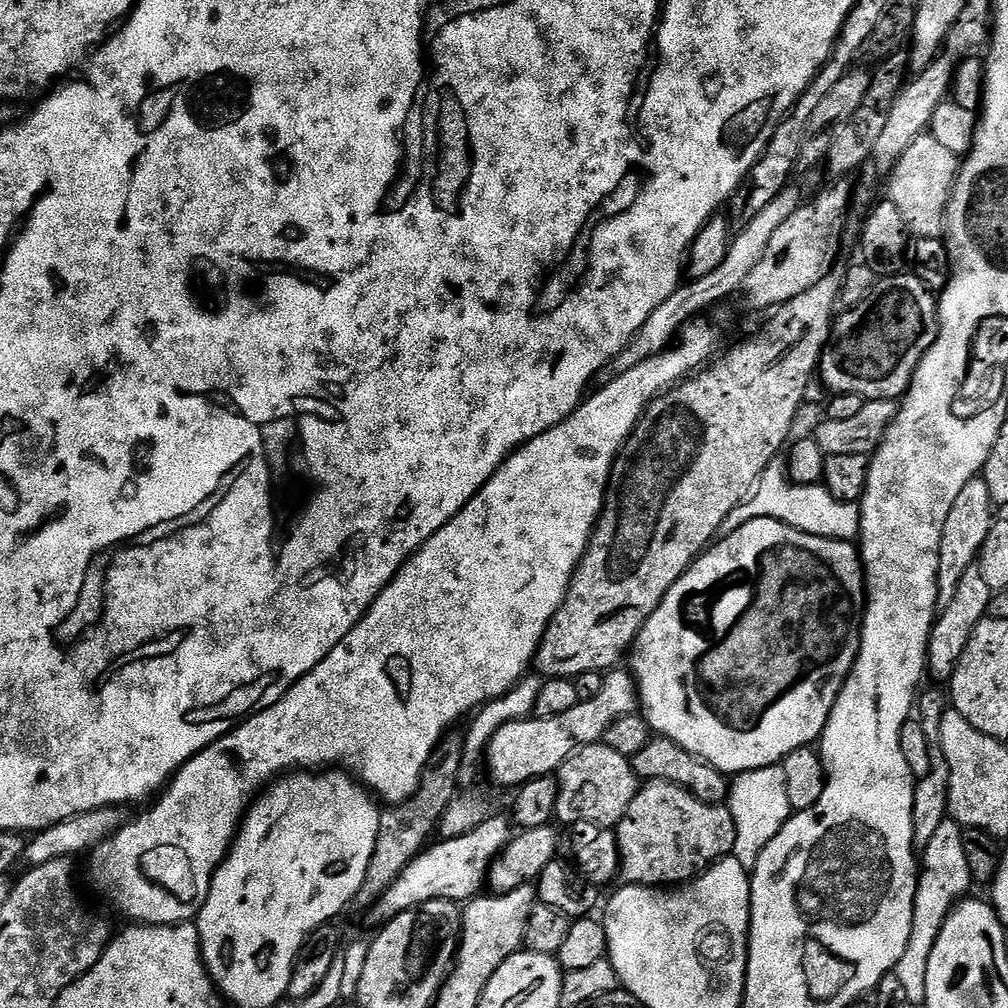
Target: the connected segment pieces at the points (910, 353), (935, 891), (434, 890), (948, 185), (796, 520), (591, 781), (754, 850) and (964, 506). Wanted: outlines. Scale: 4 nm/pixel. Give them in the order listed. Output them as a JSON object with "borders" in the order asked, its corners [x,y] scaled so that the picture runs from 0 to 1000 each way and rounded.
{"borders":[[[[894,272],[891,274],[879,274],[879,275],[876,275],[876,277],[874,277],[872,279],[872,281],[870,281],[869,289],[865,291],[865,295],[863,295],[862,298],[860,298],[859,300],[855,300],[849,306],[840,307],[840,309],[838,309],[836,312],[838,313],[835,314],[834,317],[832,314],[832,316],[830,316],[828,318],[827,324],[825,326],[825,331],[824,331],[824,333],[821,334],[821,341],[819,344],[817,344],[817,350],[815,350],[813,352],[813,360],[812,362],[812,377],[814,377],[814,379],[817,380],[818,383],[822,385],[822,387],[823,387],[822,390],[832,391],[834,389],[846,389],[847,391],[851,391],[852,393],[856,393],[858,398],[862,398],[862,397],[889,397],[890,395],[896,394],[897,390],[901,388],[901,384],[904,383],[904,381],[905,381],[905,376],[907,375],[907,371],[911,367],[911,363],[915,359],[915,355],[917,354],[917,352],[920,351],[920,349],[923,347],[923,343],[929,337],[929,331],[931,328],[931,298],[930,298],[930,295],[928,293],[926,293],[926,291],[922,290],[921,285],[919,285],[919,283],[917,283],[917,281],[914,280],[914,278],[912,278],[912,276],[910,274],[906,274],[904,272]]],[[[941,812],[931,819],[917,842],[915,858],[912,864],[912,878],[909,880],[907,895],[907,915],[903,923],[903,935],[899,935],[899,943],[891,953],[888,963],[895,979],[899,981],[902,997],[916,997],[919,990],[919,958],[923,958],[923,946],[927,943],[927,935],[944,905],[950,892],[953,892],[964,879],[961,856],[954,838],[955,822],[947,813]]],[[[485,809],[473,821],[458,827],[454,831],[437,833],[421,842],[403,863],[379,887],[379,891],[370,899],[367,912],[373,919],[380,919],[395,907],[399,907],[408,901],[414,901],[419,895],[428,893],[451,893],[453,895],[464,895],[477,888],[482,877],[484,862],[488,854],[495,849],[496,844],[504,838],[504,834],[510,828],[509,818],[505,811]]],[[[924,133],[907,137],[895,157],[880,172],[880,197],[891,204],[895,220],[899,220],[902,231],[914,238],[932,238],[937,233],[937,221],[940,211],[940,201],[944,198],[944,187],[952,175],[953,156],[942,153],[928,140]]],[[[771,454],[764,458],[764,462],[754,471],[754,479],[750,481],[745,492],[738,499],[733,500],[716,518],[713,531],[715,533],[728,530],[740,518],[752,514],[775,516],[776,519],[791,524],[794,528],[814,532],[820,536],[848,537],[853,530],[853,501],[831,498],[821,489],[820,484],[813,480],[796,482],[790,480],[782,472],[782,462],[777,455]]],[[[598,736],[574,742],[551,767],[550,773],[554,780],[552,813],[561,819],[585,815],[595,821],[610,822],[633,785],[626,753]]],[[[767,760],[735,766],[725,775],[720,801],[725,804],[730,820],[726,848],[740,862],[750,860],[756,843],[776,823],[783,810],[787,809],[784,792],[780,788],[780,768],[777,761]]],[[[974,474],[958,478],[958,482],[954,482],[950,489],[950,494],[946,494],[942,514],[938,514],[938,522],[935,526],[929,574],[934,600],[946,597],[946,589],[950,589],[950,577],[954,577],[954,569],[958,569],[958,565],[962,565],[971,557],[972,547],[978,538],[978,530],[982,530],[985,515],[986,501],[978,478]]]]}

